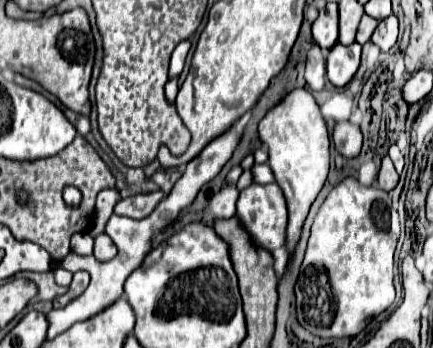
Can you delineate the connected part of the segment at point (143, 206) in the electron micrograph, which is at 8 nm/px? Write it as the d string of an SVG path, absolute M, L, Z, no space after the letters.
M162 191L136 195L136 197L126 197L126 199L118 201L118 205L114 207L114 213L130 217L130 219L144 219L154 211L154 207L162 201L162 197L164 197Z

